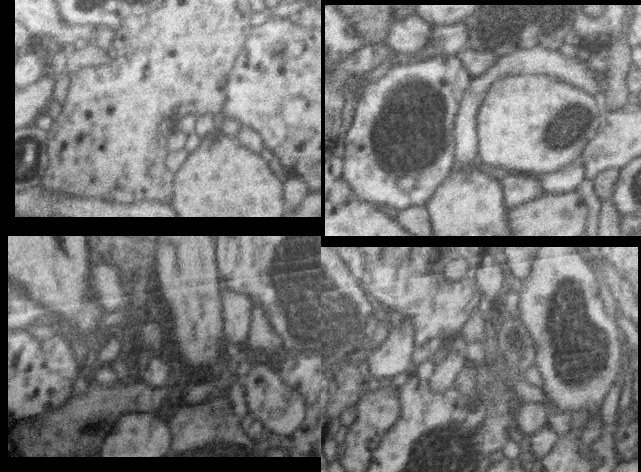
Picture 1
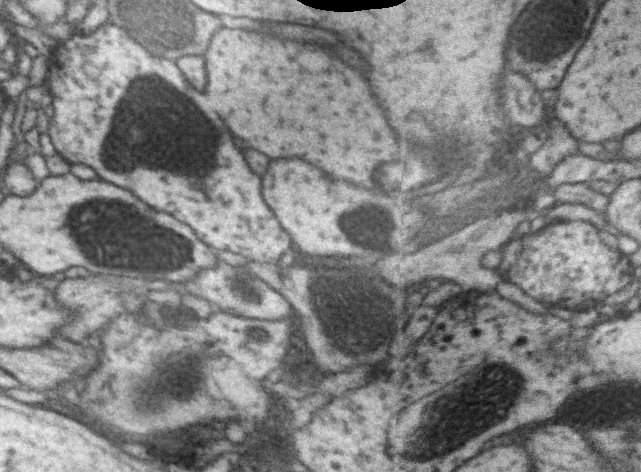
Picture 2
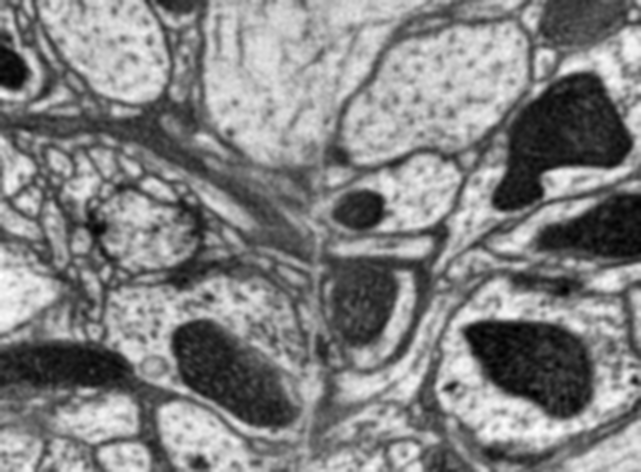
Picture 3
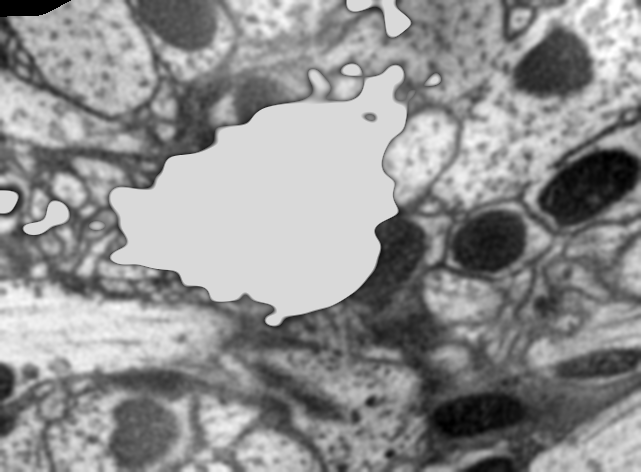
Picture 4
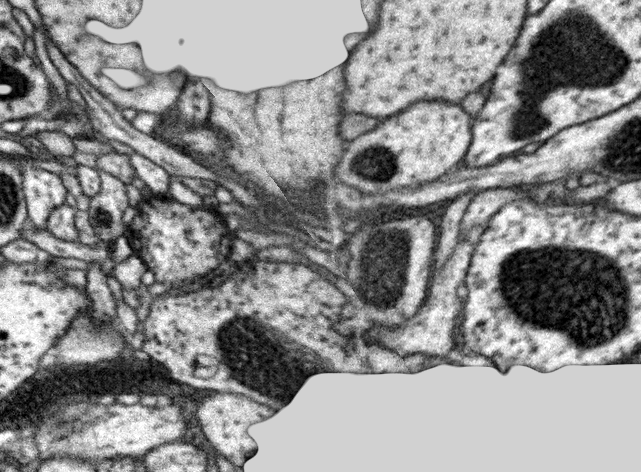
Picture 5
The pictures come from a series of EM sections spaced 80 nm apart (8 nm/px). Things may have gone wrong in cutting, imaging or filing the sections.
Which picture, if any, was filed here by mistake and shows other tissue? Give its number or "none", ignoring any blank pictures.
1

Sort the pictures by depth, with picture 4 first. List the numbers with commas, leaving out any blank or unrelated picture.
4, 2, 3, 5

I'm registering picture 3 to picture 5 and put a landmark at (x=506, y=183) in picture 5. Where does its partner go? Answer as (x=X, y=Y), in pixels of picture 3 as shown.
(x=493, y=250)

